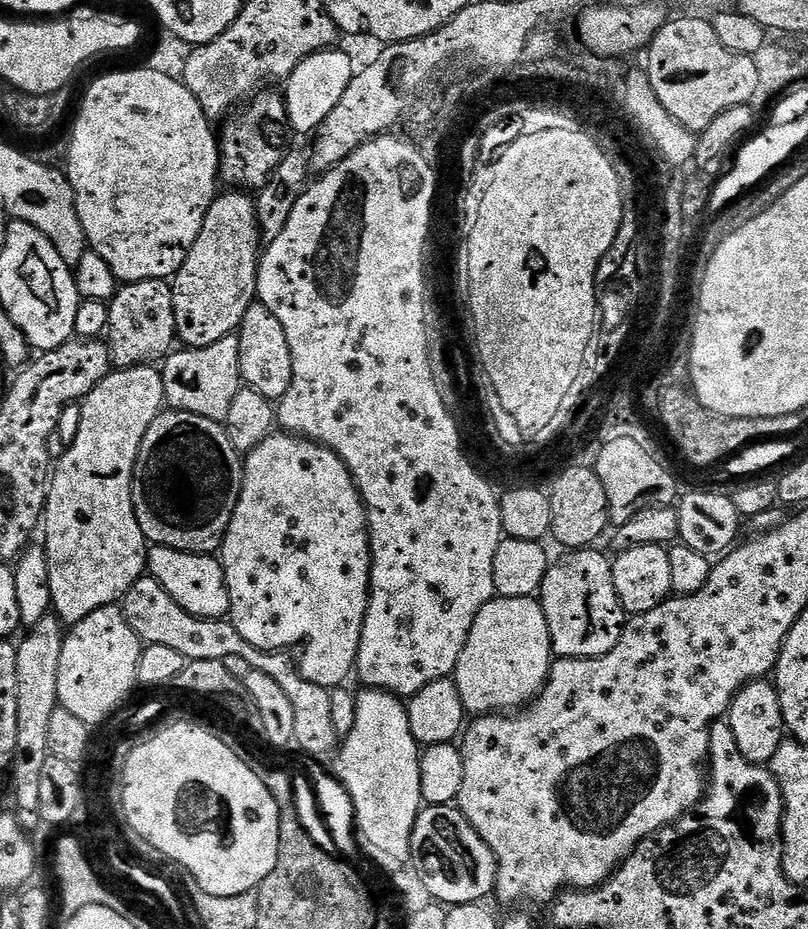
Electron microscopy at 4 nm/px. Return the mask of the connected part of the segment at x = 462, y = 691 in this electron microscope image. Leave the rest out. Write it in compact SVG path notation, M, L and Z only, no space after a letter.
M496 596L474 618L454 679L465 713L473 717L519 710L535 700L548 680L554 653L539 599Z

